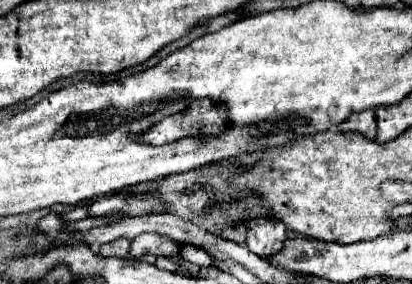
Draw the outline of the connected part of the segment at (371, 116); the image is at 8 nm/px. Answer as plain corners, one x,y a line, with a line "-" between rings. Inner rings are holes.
367,109
367,111
359,111
359,113
351,113
349,119
345,119
339,127
341,133
361,133
367,139
375,139
375,111

